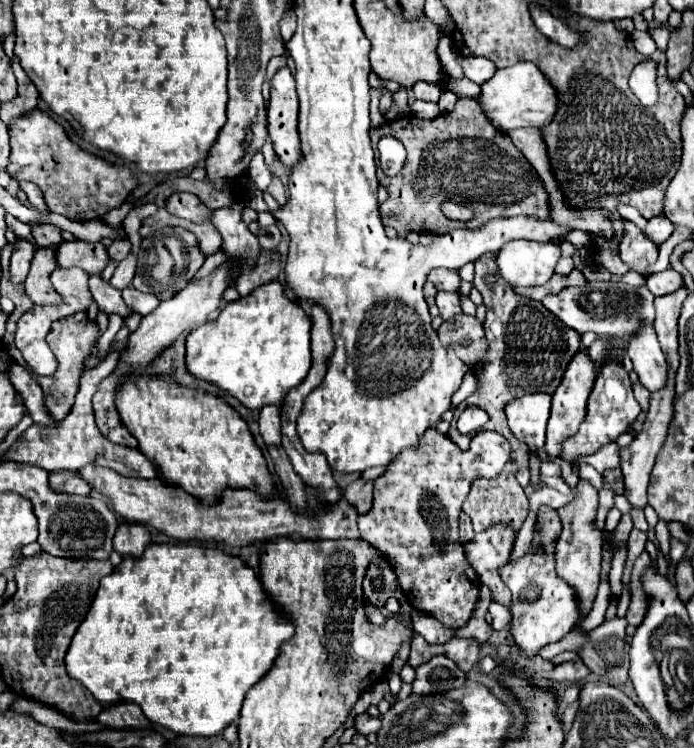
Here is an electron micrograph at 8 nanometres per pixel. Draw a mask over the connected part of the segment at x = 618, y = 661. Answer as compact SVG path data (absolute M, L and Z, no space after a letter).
M619 617L603 621L597 629L587 633L587 641L583 643L581 651L577 651L579 659L587 665L587 669L601 679L611 679L615 683L627 681L629 643L625 639L625 627L627 621Z

